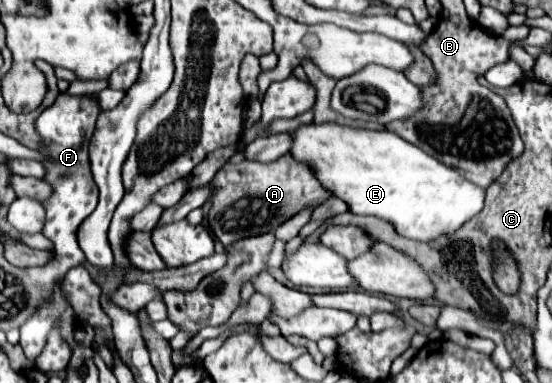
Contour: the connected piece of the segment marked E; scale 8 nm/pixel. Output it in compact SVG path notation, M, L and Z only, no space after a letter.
M307 125L291 133L293 147L291 153L295 159L311 163L319 181L335 197L343 199L349 205L349 211L355 215L373 215L389 221L401 237L431 243L441 235L451 235L461 229L471 217L481 213L485 205L485 189L461 177L455 169L443 165L439 159L431 157L417 145L401 139L391 131L369 131L369 129L351 129L341 125Z

